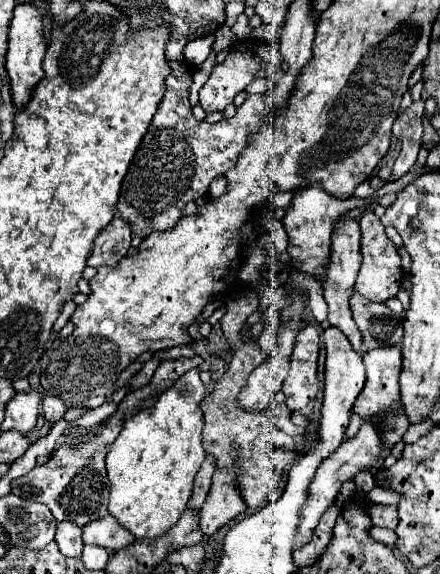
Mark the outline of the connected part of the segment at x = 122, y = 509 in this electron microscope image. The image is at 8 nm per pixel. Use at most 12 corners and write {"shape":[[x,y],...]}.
{"shape":[[200,370],[125,421],[109,513],[165,535],[205,459]]}

